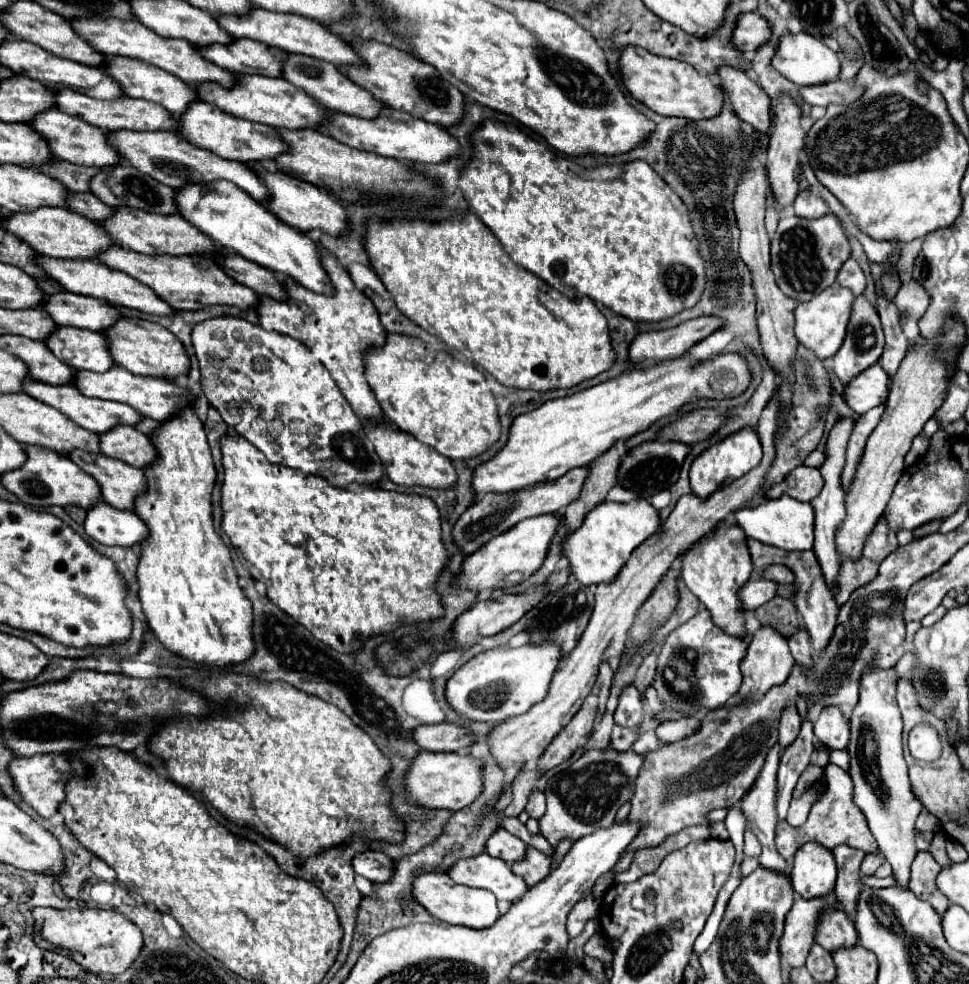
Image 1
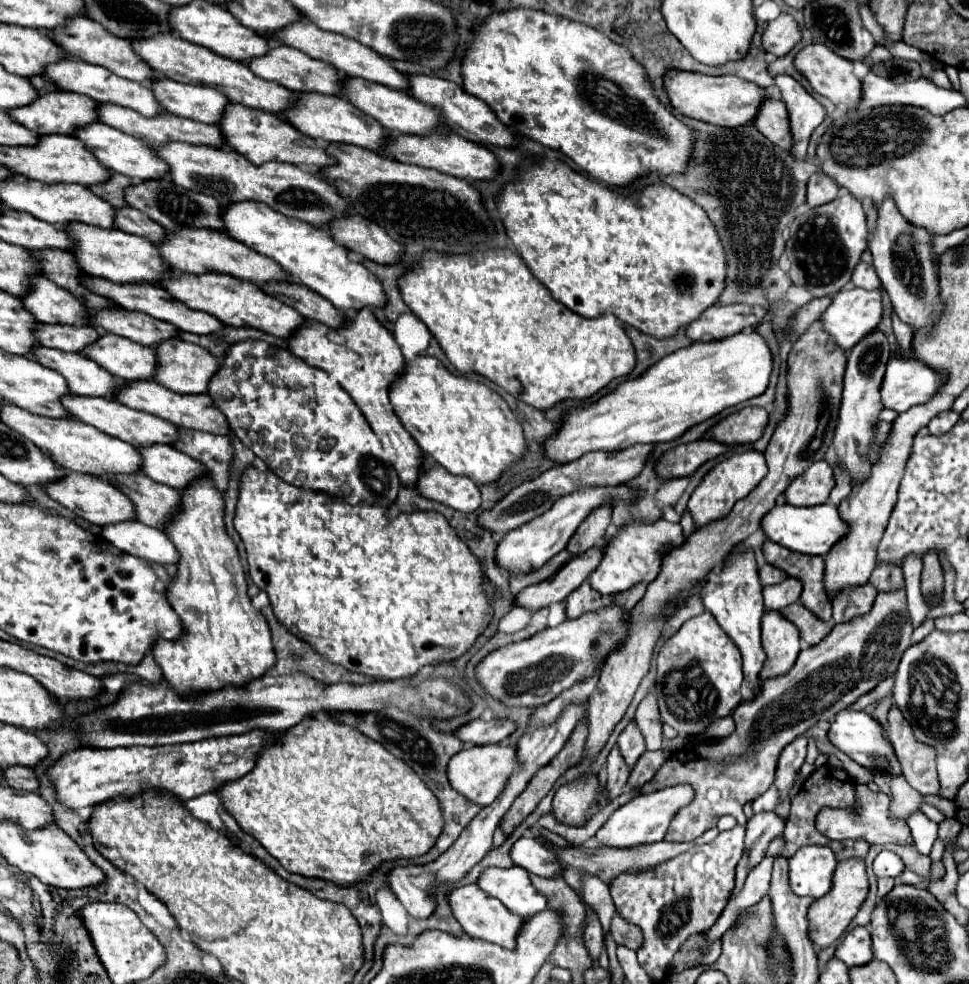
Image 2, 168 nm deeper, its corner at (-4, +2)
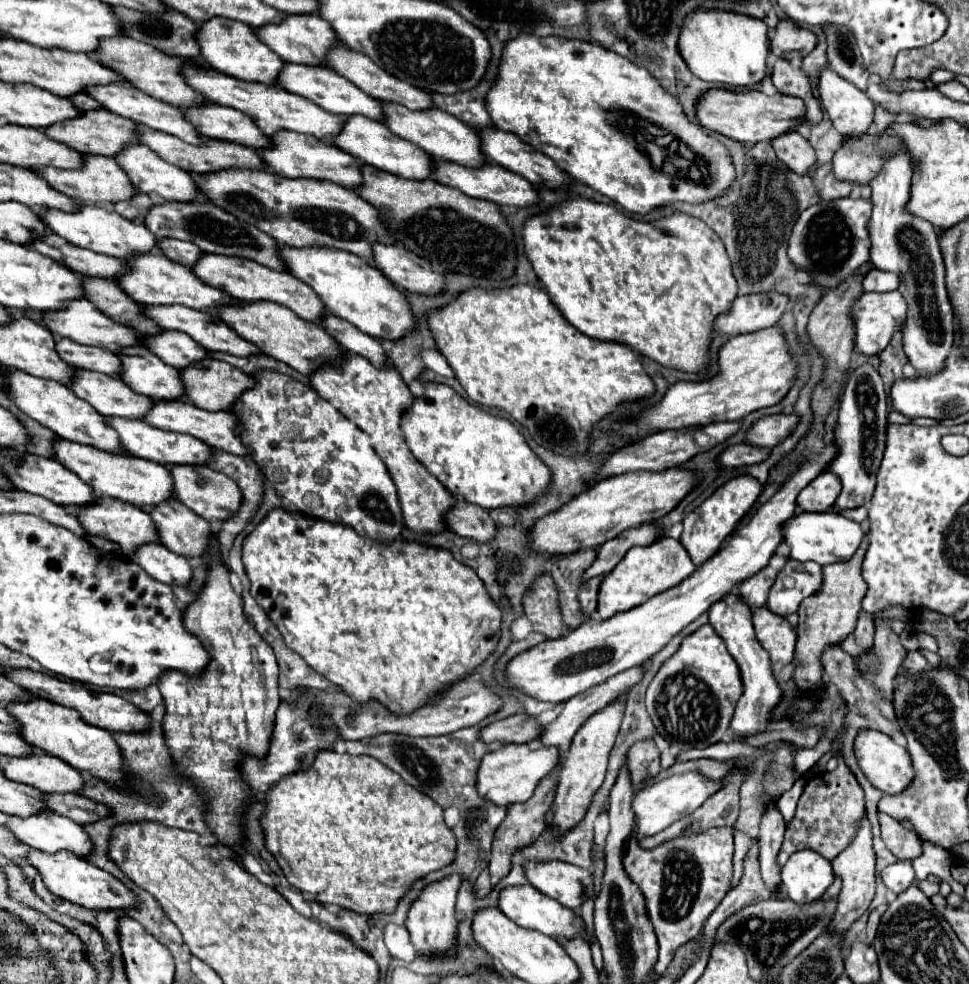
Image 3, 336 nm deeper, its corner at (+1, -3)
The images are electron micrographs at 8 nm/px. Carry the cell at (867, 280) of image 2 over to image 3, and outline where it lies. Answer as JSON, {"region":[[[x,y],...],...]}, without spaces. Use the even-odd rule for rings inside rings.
{"region":[[[872,268],[862,280],[862,288],[864,292],[890,292],[898,288],[898,276]]]}

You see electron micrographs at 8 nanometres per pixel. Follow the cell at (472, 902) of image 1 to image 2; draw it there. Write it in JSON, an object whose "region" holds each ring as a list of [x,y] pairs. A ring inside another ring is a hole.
{"region":[[[465,885],[465,887],[459,887],[459,889],[449,893],[449,903],[451,903],[453,915],[457,917],[461,927],[471,937],[483,939],[483,941],[489,941],[489,943],[495,943],[495,945],[501,945],[505,949],[515,949],[517,935],[519,935],[521,925],[525,923],[525,919],[517,917],[515,913],[509,913],[509,909],[505,909],[505,905],[501,901],[497,901],[495,897],[489,897],[477,885]]]}

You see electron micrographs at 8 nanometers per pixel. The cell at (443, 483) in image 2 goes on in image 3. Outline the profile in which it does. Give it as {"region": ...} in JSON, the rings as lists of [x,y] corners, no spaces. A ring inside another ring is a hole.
{"region":[[[456,500],[456,506],[444,514],[446,526],[456,534],[470,538],[474,542],[488,542],[496,534],[496,524],[488,512],[476,504]]]}

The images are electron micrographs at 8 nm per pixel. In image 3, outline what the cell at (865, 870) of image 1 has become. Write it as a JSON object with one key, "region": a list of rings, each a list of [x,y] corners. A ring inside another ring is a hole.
{"region":[[[898,860],[896,864],[886,866],[880,872],[880,878],[888,890],[900,894],[902,890],[906,890],[914,882],[914,868],[912,868],[910,860]]]}

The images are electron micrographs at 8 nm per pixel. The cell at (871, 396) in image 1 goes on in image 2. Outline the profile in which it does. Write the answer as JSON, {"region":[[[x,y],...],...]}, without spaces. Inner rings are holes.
{"region":[[[891,357],[881,387],[881,399],[887,409],[903,413],[913,405],[929,401],[945,381],[945,375],[939,375],[923,361],[913,357]]]}

